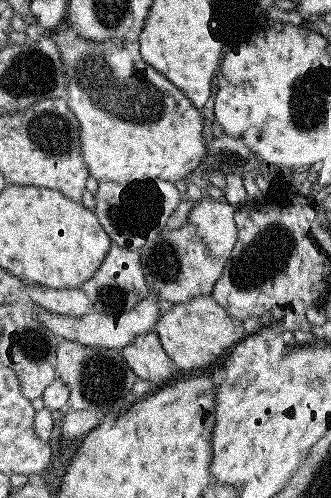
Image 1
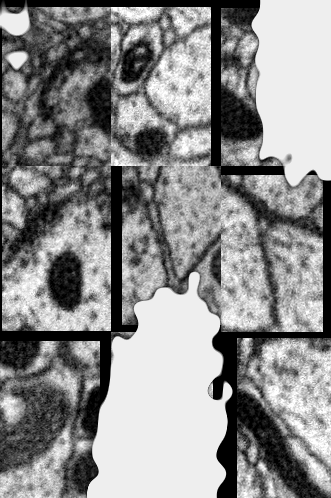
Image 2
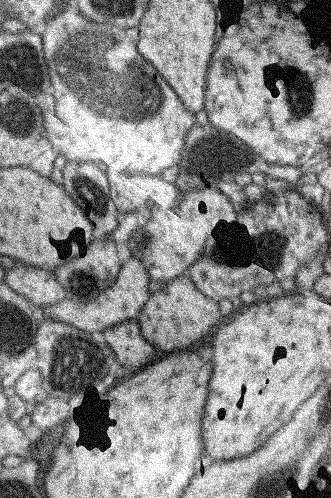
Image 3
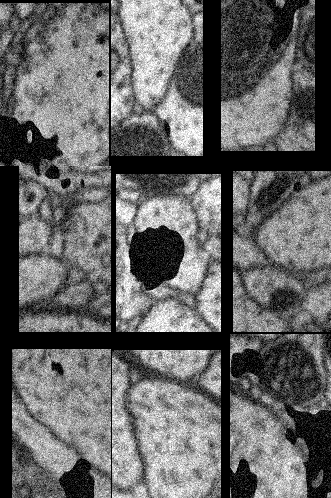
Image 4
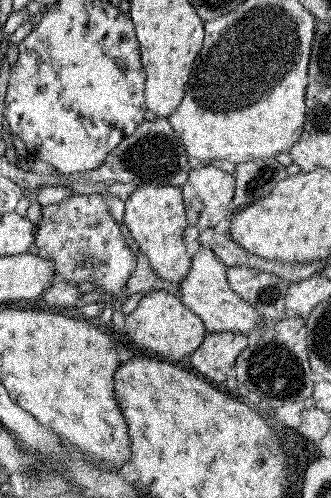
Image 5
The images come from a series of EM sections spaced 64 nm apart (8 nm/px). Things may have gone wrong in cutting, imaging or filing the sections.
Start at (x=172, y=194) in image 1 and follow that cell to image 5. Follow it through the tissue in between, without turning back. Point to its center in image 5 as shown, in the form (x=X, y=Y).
(x=209, y=194)

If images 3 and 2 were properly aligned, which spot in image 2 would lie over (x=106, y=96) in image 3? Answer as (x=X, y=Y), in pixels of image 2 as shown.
(x=27, y=442)

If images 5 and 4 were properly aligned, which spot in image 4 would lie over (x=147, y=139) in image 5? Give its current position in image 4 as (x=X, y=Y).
(x=136, y=129)

